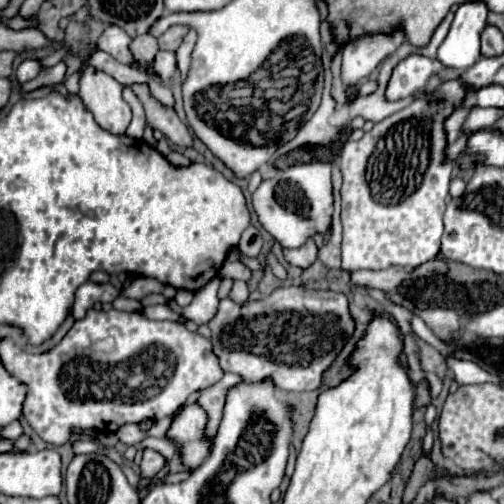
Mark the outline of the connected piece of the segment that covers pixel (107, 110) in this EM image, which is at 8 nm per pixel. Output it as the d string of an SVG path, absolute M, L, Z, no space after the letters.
M86 65L82 67L78 95L104 131L114 135L126 133L132 111L130 105L122 99L122 85L114 77Z

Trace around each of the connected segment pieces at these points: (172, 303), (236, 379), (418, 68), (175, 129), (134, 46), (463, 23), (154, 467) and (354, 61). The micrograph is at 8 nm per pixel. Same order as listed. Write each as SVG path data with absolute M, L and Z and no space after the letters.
M214 277L208 285L204 285L202 289L196 291L196 297L188 307L181 308L174 299L170 300L167 306L186 319L196 321L198 325L208 323L214 317L214 311L218 309L218 297L216 297L218 285L220 285L220 277Z
M224 373L224 377L214 383L212 387L204 389L200 393L200 397L196 399L198 405L206 411L208 415L208 423L204 427L204 435L208 439L214 439L216 437L216 431L218 431L218 425L220 425L220 419L222 419L222 411L224 411L224 403L226 403L226 395L232 387L240 385L242 383L242 377L240 375L234 375L234 373Z
M412 55L412 57L404 59L394 69L390 85L386 89L386 97L390 101L394 101L394 99L402 99L406 95L412 95L414 91L426 91L426 83L432 75L436 75L438 79L444 79L450 73L442 71L442 67L438 67L436 59L426 59L422 55Z
M134 83L134 85L130 85L130 89L142 101L142 105L146 109L146 123L152 129L162 131L164 137L170 139L174 145L180 145L180 147L190 147L192 145L192 137L188 133L188 127L178 119L174 109L164 107L158 99L152 97L146 83Z
M150 33L134 37L130 43L130 53L134 59L154 59L154 55L158 53L156 37L152 37Z
M464 3L458 7L452 27L436 55L446 69L460 73L482 57L480 35L486 27L486 15L488 11L482 3Z
M152 449L144 451L144 459L140 463L142 477L154 477L164 467L166 467L166 459L158 451L152 451Z
M374 35L374 39L358 39L358 43L346 45L342 51L342 81L346 85L356 85L400 45L402 35Z

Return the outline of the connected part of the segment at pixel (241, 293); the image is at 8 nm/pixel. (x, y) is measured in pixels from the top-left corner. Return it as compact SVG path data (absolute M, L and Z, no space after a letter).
M234 281L232 283L232 289L228 293L228 297L236 303L246 303L248 301L248 287L246 287L246 281Z

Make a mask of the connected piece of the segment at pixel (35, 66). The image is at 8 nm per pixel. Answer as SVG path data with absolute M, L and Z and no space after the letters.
M26 59L26 61L20 63L20 67L18 67L18 71L16 71L16 79L18 79L18 83L22 85L22 83L34 79L40 71L42 71L42 67L40 67L40 63L38 63L36 59Z

